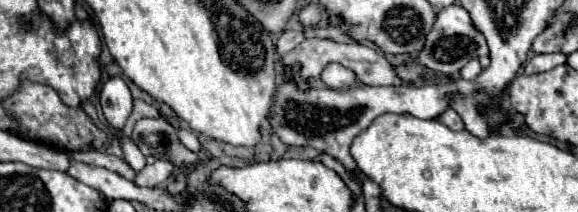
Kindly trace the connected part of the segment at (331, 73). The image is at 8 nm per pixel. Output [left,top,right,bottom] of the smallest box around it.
[321,64,355,90]

